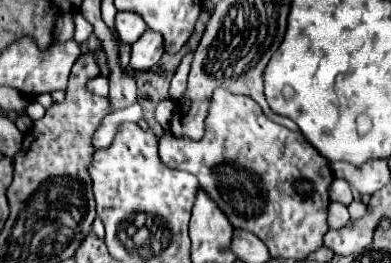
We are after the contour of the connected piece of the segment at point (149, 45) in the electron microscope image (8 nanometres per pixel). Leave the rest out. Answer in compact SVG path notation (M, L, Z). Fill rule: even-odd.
M146 30L134 44L132 44L132 54L130 54L130 68L134 72L144 72L150 66L154 66L160 56L164 54L162 48L162 36L158 32Z

